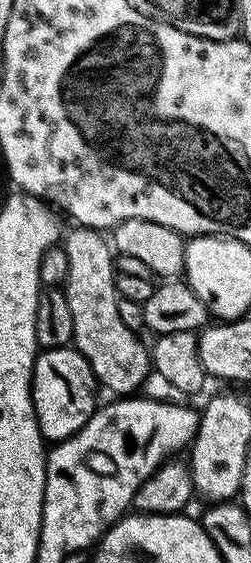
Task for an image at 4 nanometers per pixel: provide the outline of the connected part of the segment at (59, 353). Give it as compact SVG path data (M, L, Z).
M74 346L48 347L40 350L35 356L35 368L31 374L31 400L35 406L39 432L43 434L44 440L62 441L76 435L97 410L95 391L97 392L97 380L91 372L89 361L85 361L85 357L75 350Z

